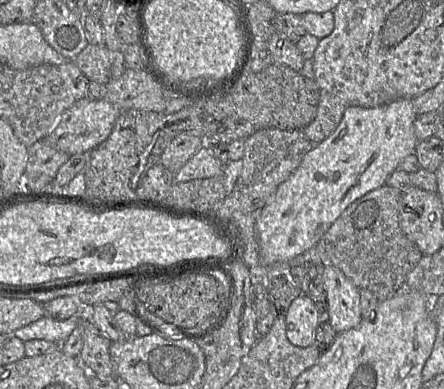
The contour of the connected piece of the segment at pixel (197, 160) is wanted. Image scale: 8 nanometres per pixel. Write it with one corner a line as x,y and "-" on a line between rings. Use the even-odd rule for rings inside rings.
206,143
174,174
174,182
221,177
223,167
213,156
211,145

